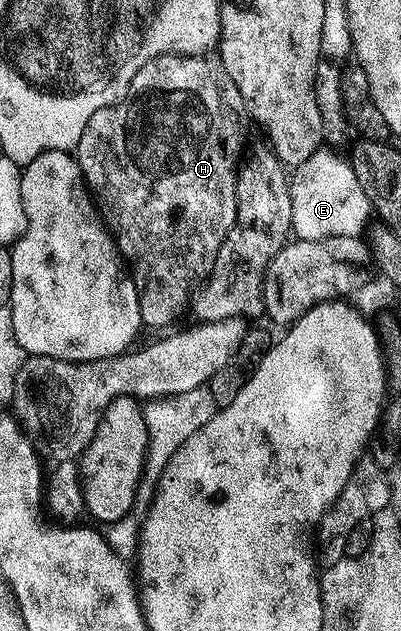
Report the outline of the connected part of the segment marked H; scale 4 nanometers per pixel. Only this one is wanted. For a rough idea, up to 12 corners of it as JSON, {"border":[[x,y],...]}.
{"border":[[151,58],[75,157],[141,323],[190,303],[237,223],[245,99]]}

